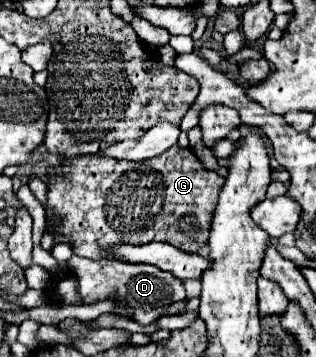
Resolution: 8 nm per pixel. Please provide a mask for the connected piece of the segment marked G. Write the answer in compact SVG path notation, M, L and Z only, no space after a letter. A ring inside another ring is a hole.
M177 144L171 146L169 150L165 150L165 154L159 154L157 158L149 158L145 162L113 162L105 156L77 156L77 158L67 158L67 164L63 166L63 176L51 176L51 188L47 192L47 202L49 206L61 216L61 222L55 226L55 238L57 236L67 236L71 240L71 246L73 246L73 252L79 254L79 256L87 256L91 260L99 260L99 258L105 258L105 256L111 256L109 250L111 246L115 244L149 244L149 242L169 242L185 252L197 252L201 246L207 244L207 236L209 236L209 226L211 226L211 218L213 218L213 206L217 204L217 194L221 190L221 186L225 184L225 178L219 176L217 172L213 170L207 170L203 168L201 160L191 152L191 148L179 148Z

